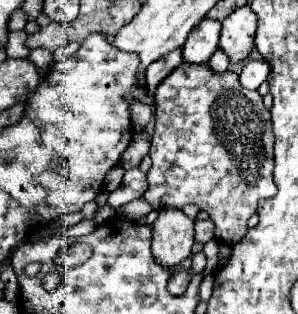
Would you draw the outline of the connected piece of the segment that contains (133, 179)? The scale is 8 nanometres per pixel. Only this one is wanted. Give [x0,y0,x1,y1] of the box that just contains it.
[110,168,146,210]

